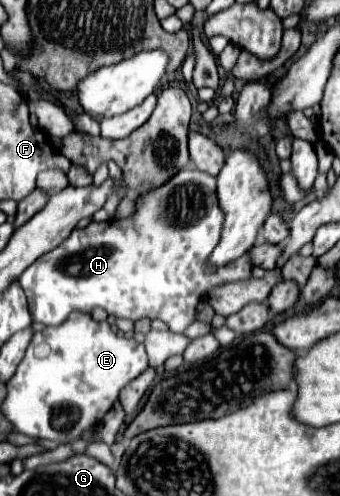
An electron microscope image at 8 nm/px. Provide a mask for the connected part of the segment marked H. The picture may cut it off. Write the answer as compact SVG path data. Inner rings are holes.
M185 168L173 176L165 186L147 192L137 204L135 216L127 220L109 220L109 222L91 222L83 230L73 230L57 248L37 258L21 276L21 288L29 300L29 312L33 322L45 326L63 324L73 312L91 314L95 308L107 310L115 318L127 318L137 322L141 318L159 318L171 332L183 334L195 322L195 308L203 294L223 282L235 282L249 278L251 264L247 254L235 262L219 268L217 272L207 270L205 258L219 242L219 232L223 224L223 214L217 204L215 178L197 172L195 168Z

